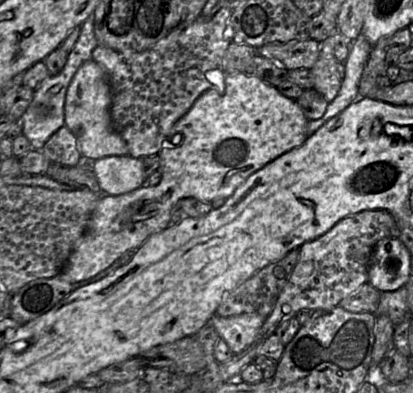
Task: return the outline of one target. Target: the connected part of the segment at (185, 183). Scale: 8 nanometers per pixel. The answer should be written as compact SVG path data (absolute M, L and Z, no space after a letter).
M245 72L225 73L223 79L210 80L212 87L205 91L192 105L192 107L178 119L170 130L170 136L163 141L163 146L158 153L160 158L160 169L162 171L162 178L155 186L141 186L133 191L121 195L101 195L98 204L91 214L86 231L75 245L71 255L69 256L64 268L60 272L60 276L71 284L88 280L101 271L108 268L118 258L125 253L134 253L140 246L142 246L153 234L158 233L171 224L171 212L174 205L183 198L193 197L201 201L210 203L217 197L229 198L234 191L245 182L245 180L262 169L268 163L288 152L289 150L303 144L307 137L306 128L308 119L305 117L301 107L296 100L282 95L276 86L268 84L260 78L247 74Z

